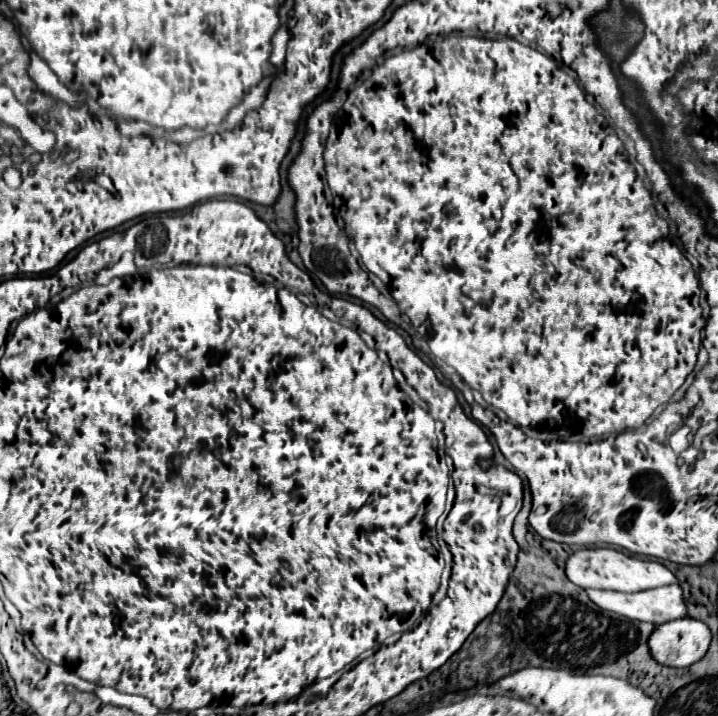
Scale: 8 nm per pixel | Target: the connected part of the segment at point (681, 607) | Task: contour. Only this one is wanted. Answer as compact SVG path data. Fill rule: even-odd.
M664 586L648 592L612 592L612 590L586 590L590 600L604 610L622 614L630 620L650 622L654 626L680 620L688 616L688 606L680 586Z

